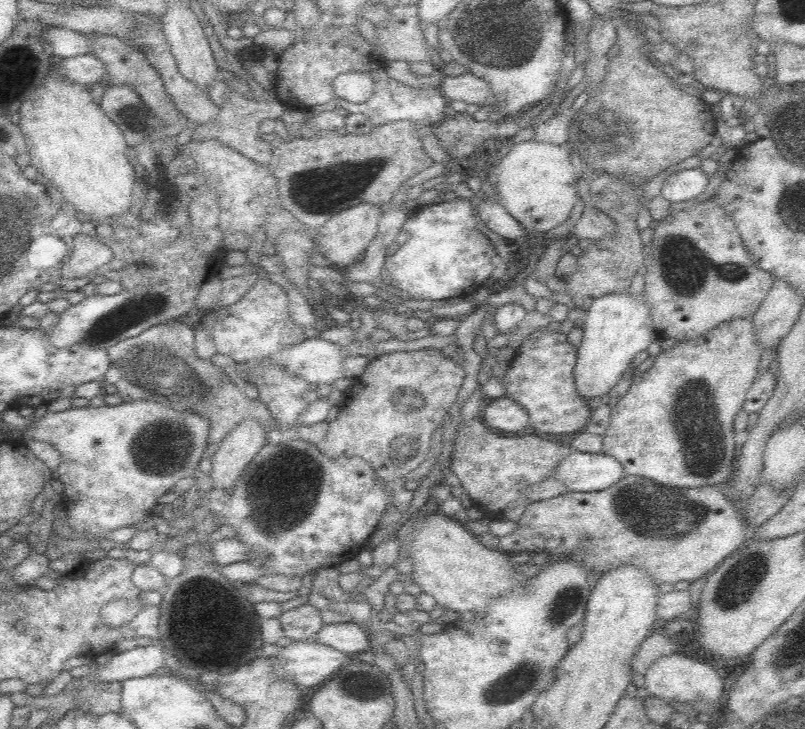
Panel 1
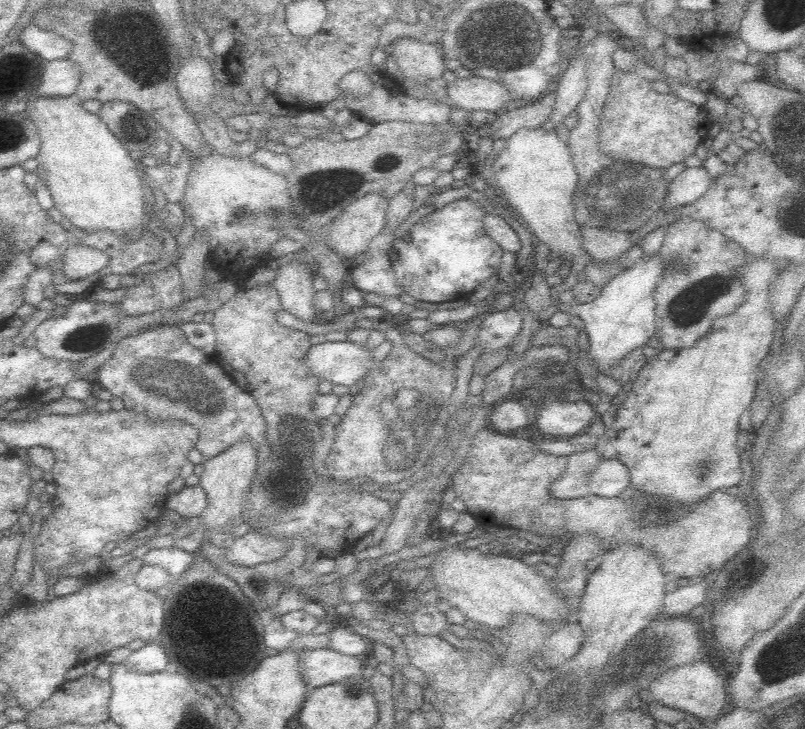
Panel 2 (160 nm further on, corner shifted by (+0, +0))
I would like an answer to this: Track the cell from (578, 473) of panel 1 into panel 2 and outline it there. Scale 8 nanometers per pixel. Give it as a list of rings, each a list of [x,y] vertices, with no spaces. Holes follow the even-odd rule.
[[[600,459],[591,470],[589,492],[592,495],[612,498],[629,484],[629,468],[614,459]]]

